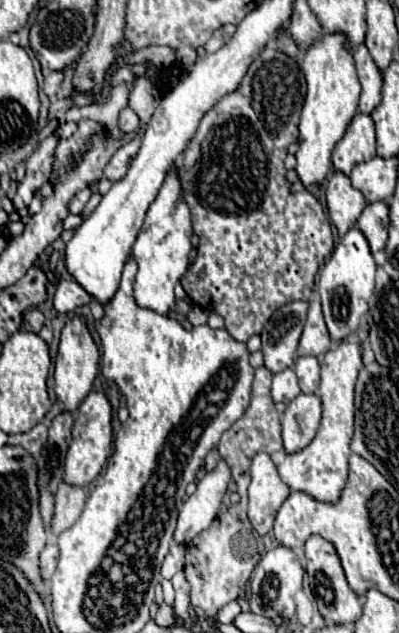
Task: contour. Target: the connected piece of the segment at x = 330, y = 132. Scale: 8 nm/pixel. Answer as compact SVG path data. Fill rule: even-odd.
M323 34L311 48L307 48L301 70L307 80L307 96L299 122L299 150L295 154L295 172L301 184L307 188L309 184L321 186L331 172L333 148L343 138L351 118L357 114L361 86L357 80L353 56L347 48L347 38L343 34Z

